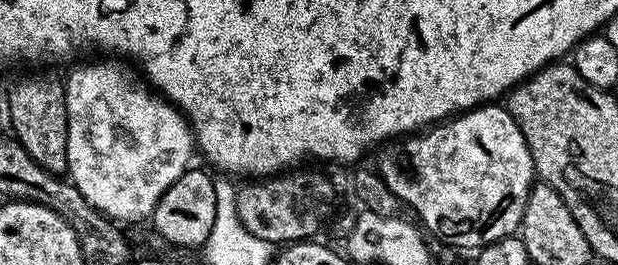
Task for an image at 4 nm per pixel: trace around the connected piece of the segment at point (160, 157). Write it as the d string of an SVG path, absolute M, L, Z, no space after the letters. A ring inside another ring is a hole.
M102 60L106 61L90 61L87 65L78 65L67 77L64 77L66 106L68 107L68 163L66 164L68 177L80 191L80 195L84 195L86 202L93 209L97 209L102 216L111 218L118 223L123 223L122 221L138 221L141 217L144 217L144 219L149 218L161 196L180 179L182 173L191 168L190 156L195 156L196 153L194 130L191 122L187 121L182 113L182 110L159 96L145 80L139 79L137 81L124 66L117 65L117 63L122 64L117 60Z

